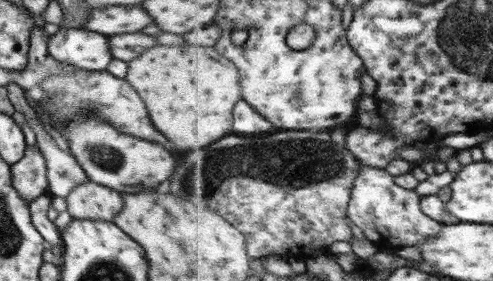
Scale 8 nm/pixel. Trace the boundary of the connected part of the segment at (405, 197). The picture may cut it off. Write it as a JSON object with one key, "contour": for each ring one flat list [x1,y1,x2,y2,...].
{"contour":[[362,163,362,172,357,183,352,188,352,200,348,204,348,217,362,228,369,240,379,247,398,249,412,247,418,242,424,242,430,236,442,232,442,224,422,208,421,193,404,188,397,183,397,177,388,169,374,168]]}

